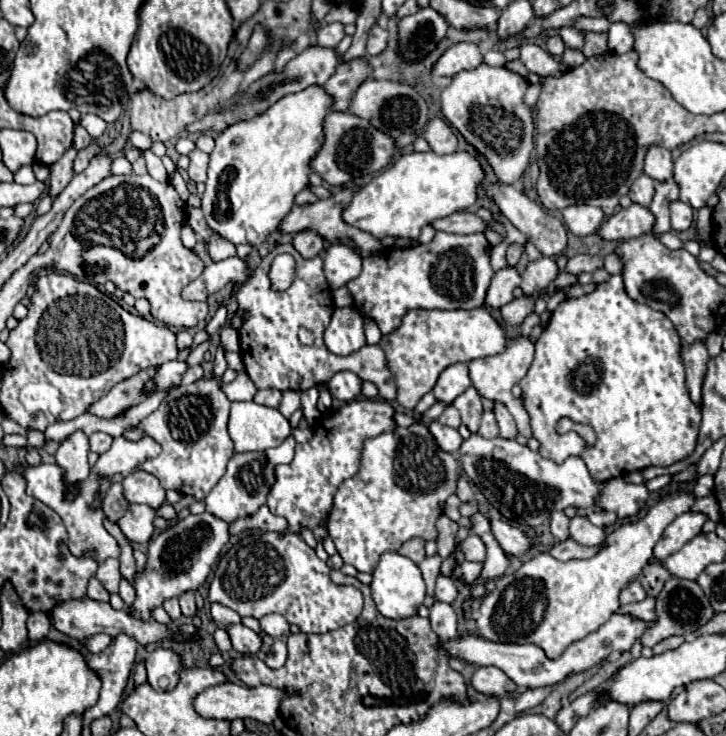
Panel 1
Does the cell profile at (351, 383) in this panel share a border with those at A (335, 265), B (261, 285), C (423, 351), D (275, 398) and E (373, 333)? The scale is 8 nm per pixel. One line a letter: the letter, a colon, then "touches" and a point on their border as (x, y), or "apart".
A: apart
B: touches (345, 370)
C: apart
D: apart
E: apart

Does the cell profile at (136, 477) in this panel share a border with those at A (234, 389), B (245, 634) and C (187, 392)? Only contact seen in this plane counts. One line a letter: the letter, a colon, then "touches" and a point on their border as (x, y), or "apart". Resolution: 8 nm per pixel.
A: apart
B: apart
C: touches (154, 477)

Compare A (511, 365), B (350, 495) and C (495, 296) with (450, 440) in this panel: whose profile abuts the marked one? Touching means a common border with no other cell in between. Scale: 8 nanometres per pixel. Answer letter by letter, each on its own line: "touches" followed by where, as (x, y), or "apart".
A: apart
B: touches (437, 443)
C: apart

